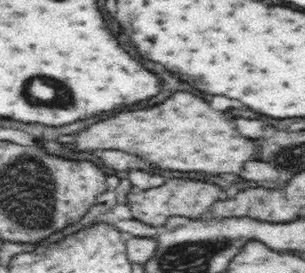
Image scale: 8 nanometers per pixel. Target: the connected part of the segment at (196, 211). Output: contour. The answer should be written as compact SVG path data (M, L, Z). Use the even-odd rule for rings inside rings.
M174 179L170 183L166 183L160 189L150 189L150 191L142 191L142 193L132 193L127 195L129 203L132 203L132 215L138 222L146 225L158 227L166 225L166 221L170 217L192 217L192 219L202 219L208 211L212 211L212 205L220 199L230 197L228 191L224 191L220 185L216 183L208 183L208 181L188 181L188 179Z

